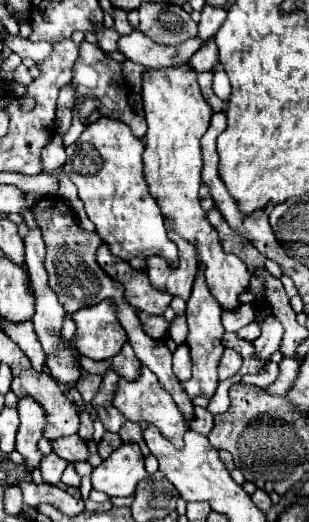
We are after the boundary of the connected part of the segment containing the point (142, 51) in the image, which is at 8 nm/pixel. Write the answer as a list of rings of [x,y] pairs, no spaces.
[[[133,32],[129,36],[121,36],[119,40],[119,50],[133,62],[151,68],[151,70],[161,70],[169,66],[183,66],[189,62],[189,58],[199,50],[201,42],[199,38],[191,38],[179,46],[161,46],[151,42],[141,32]]]

